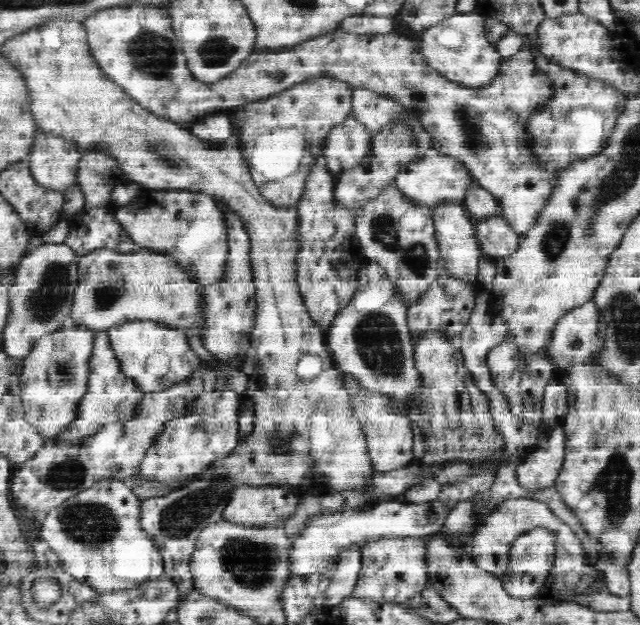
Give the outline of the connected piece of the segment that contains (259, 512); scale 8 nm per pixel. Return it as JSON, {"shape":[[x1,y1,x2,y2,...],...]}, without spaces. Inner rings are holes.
{"shape":[[243,485,232,487,222,517,240,523,276,521,298,504,297,491,286,485]]}

